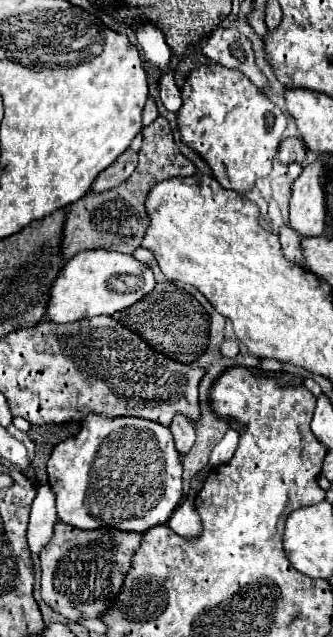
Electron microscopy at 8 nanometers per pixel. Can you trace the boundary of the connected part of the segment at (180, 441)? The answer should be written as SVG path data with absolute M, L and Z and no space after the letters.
M178 414L178 416L174 416L174 420L172 420L172 424L170 424L170 430L172 430L172 434L174 434L174 442L176 442L178 452L180 452L180 454L186 454L186 452L192 448L194 438L196 438L194 426L190 424L190 420L186 420L186 416Z

